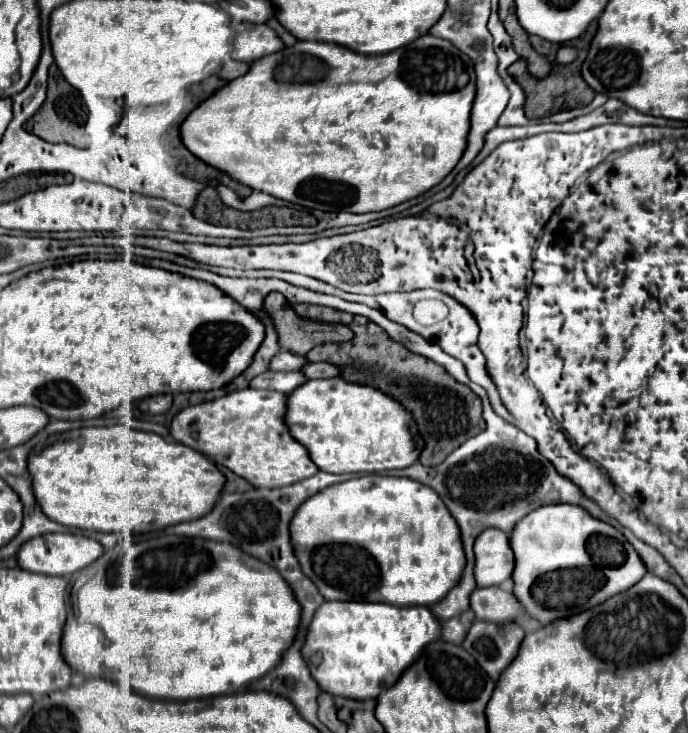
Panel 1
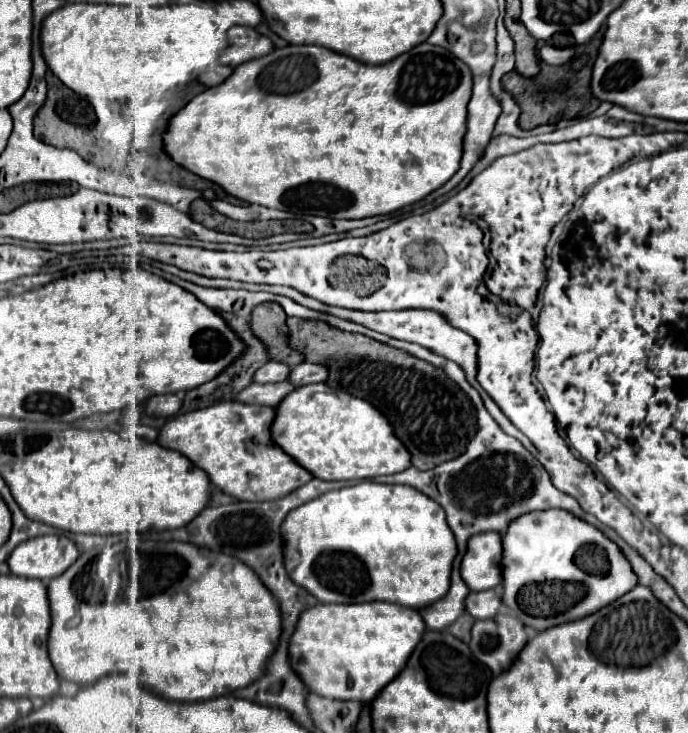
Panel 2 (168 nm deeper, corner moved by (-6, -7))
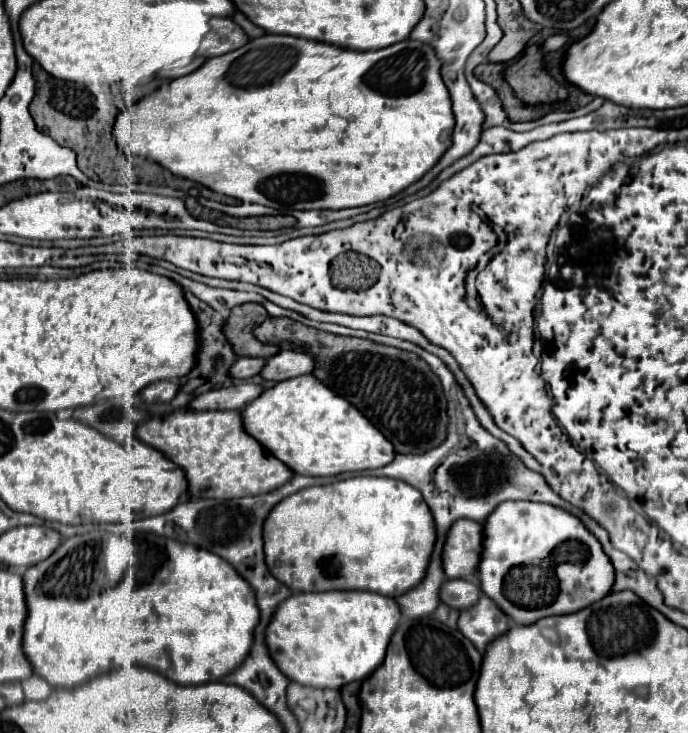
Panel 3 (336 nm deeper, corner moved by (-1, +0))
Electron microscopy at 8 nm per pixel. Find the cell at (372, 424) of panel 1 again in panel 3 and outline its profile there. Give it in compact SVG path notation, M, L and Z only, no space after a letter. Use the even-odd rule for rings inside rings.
M296 376L278 382L276 386L268 388L258 402L250 402L250 406L244 408L244 426L246 432L258 438L262 446L266 446L278 460L282 460L290 470L296 474L306 476L334 476L340 472L360 472L370 468L382 468L394 460L394 446L384 438L384 434L368 422L346 398L334 394L326 384L322 384L318 378L310 376Z

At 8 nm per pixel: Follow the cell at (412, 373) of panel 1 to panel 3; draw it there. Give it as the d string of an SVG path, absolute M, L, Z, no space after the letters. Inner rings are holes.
M268 318L254 330L254 334L260 342L268 344L274 336L274 344L278 342L282 348L302 350L304 346L316 362L312 374L354 404L394 444L398 454L424 454L446 440L450 424L448 402L440 378L418 354L402 352L364 338L320 332L290 318Z

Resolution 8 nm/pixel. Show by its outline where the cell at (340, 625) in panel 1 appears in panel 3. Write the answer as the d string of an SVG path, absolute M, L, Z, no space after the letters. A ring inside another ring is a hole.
M300 592L292 594L266 628L266 644L276 666L288 680L314 688L342 688L356 680L366 680L384 660L390 638L400 624L402 612L394 598L370 592Z

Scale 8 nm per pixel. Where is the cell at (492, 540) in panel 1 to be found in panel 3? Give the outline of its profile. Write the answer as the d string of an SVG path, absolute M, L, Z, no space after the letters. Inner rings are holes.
M458 520L446 538L442 562L446 578L468 578L478 572L482 556L482 524Z

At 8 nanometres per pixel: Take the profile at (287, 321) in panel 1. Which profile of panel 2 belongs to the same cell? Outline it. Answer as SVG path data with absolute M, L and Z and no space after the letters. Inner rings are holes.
M277 303L257 305L251 313L251 331L259 337L269 353L269 359L295 367L303 361L303 355L289 349L287 345L287 327L285 313Z

